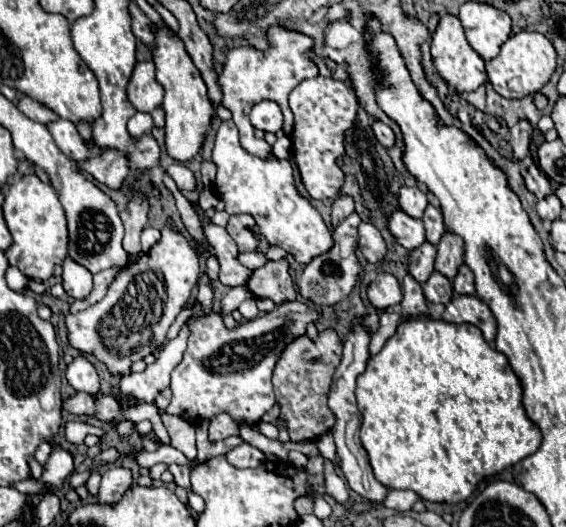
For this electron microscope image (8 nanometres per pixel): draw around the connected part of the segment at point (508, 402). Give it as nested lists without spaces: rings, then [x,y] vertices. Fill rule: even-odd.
[[[423,318],[423,320],[405,320],[399,324],[395,336],[387,340],[383,350],[375,356],[371,356],[367,370],[359,376],[357,382],[357,404],[359,412],[363,414],[361,422],[361,442],[369,454],[375,478],[391,488],[391,490],[413,490],[421,500],[429,502],[447,502],[447,504],[459,504],[465,502],[485,478],[501,474],[505,468],[515,466],[529,454],[533,454],[541,446],[541,430],[529,420],[525,408],[523,408],[523,386],[513,368],[509,366],[509,360],[505,354],[493,350],[485,340],[477,326],[471,324],[449,324],[443,320]]]

